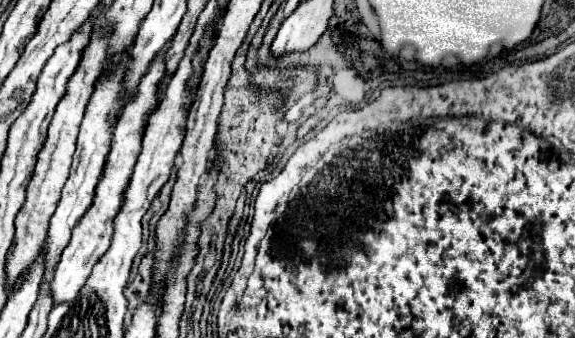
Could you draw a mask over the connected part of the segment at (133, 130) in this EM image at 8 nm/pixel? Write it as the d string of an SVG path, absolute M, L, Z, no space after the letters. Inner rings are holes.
M165 48L157 54L157 60L153 60L153 64L149 66L149 72L145 74L145 80L141 80L141 84L137 86L137 96L133 96L133 100L129 100L129 104L123 108L117 126L115 126L115 134L113 134L113 144L111 144L111 152L107 156L101 180L95 188L95 196L93 196L93 204L87 208L85 216L79 220L79 224L73 230L73 238L69 242L69 246L63 250L61 254L61 262L55 270L55 280L51 282L51 290L53 290L53 300L55 302L65 302L65 300L73 300L81 286L85 284L93 264L103 256L103 252L109 248L111 244L111 236L113 236L113 220L123 204L123 192L129 186L137 156L141 154L141 136L145 134L145 128L149 124L149 116L153 116L153 112L157 110L159 104L159 82L165 74Z

